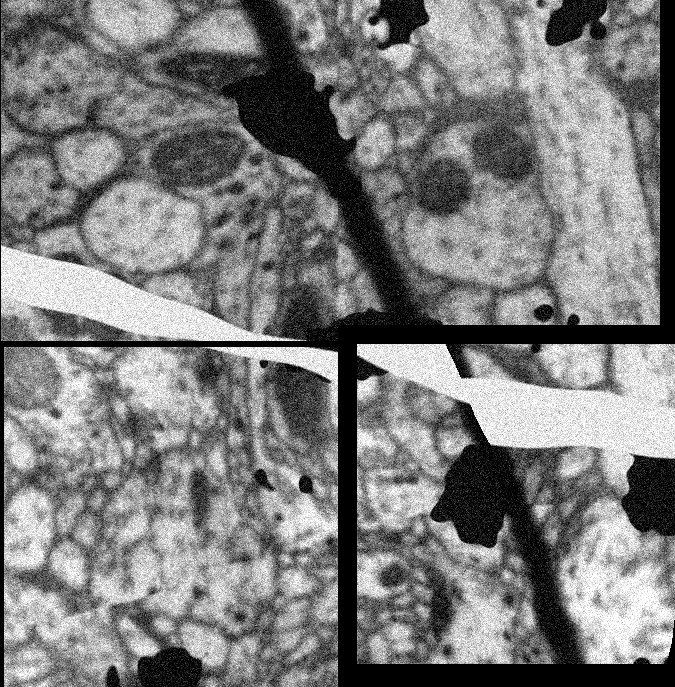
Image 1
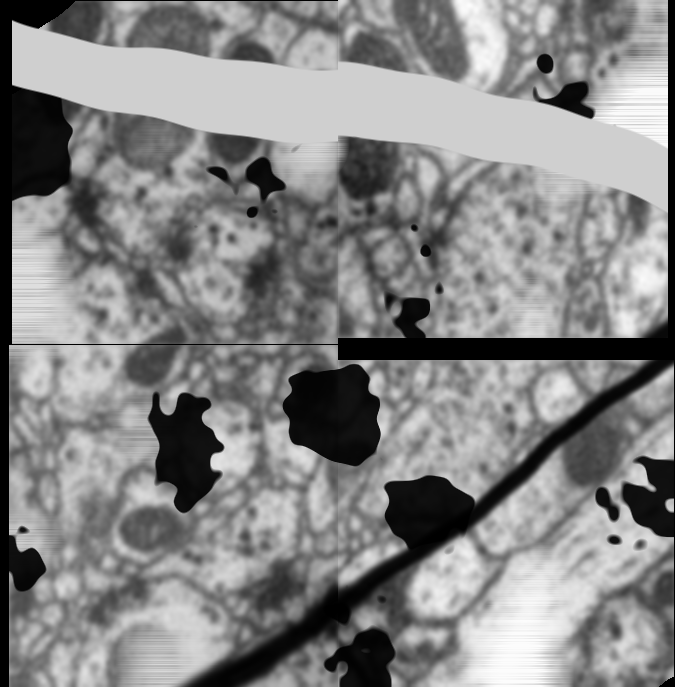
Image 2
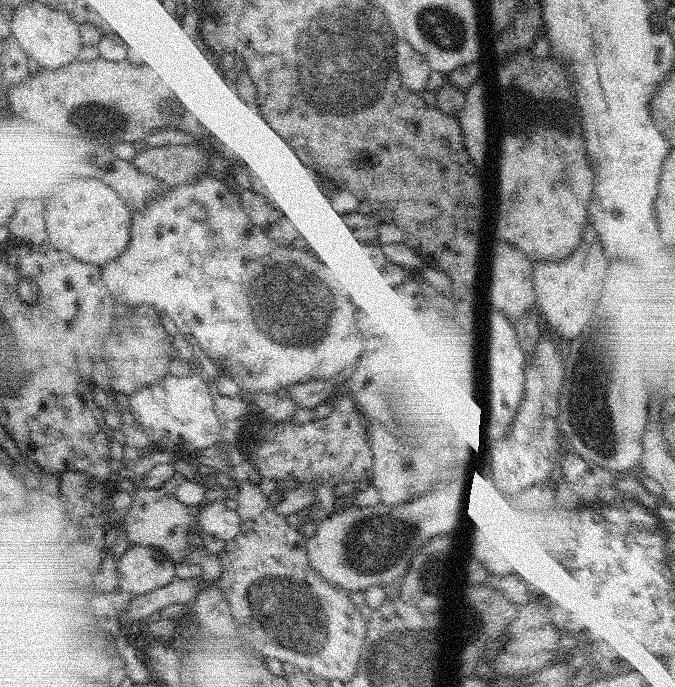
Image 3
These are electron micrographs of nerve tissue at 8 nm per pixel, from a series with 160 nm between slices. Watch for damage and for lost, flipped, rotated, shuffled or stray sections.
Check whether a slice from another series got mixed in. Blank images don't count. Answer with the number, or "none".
none

